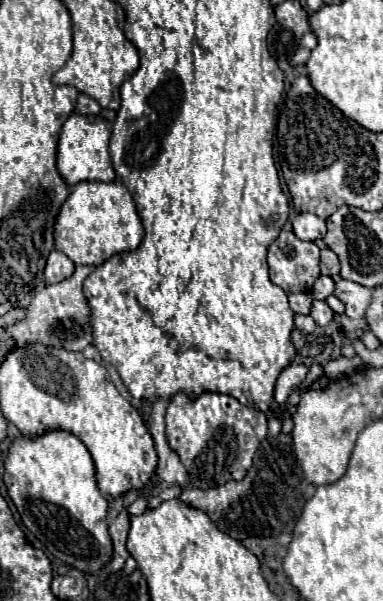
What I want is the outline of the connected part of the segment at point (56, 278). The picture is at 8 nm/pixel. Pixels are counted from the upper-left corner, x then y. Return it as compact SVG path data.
M52 250L48 256L48 262L46 262L46 270L44 270L46 282L48 284L62 282L64 278L72 276L72 272L74 272L74 262L64 252Z

